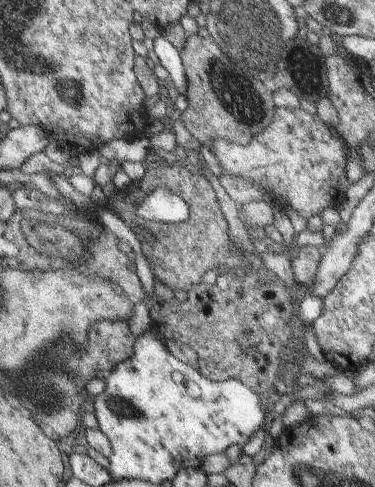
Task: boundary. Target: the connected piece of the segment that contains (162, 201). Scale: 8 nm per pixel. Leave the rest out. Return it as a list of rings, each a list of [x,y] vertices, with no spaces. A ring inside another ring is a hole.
[[[153,189],[136,203],[136,215],[140,220],[153,220],[162,223],[180,223],[189,217],[188,204],[182,201],[176,190]]]

